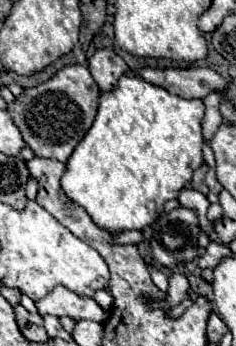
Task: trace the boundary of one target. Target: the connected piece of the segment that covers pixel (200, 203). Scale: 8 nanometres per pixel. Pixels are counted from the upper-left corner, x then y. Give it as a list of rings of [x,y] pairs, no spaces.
[[[185,188],[180,192],[178,201],[182,207],[192,209],[196,212],[199,218],[199,227],[208,235],[211,222],[207,219],[206,214],[210,202],[206,196],[198,191],[191,190],[191,188]]]

